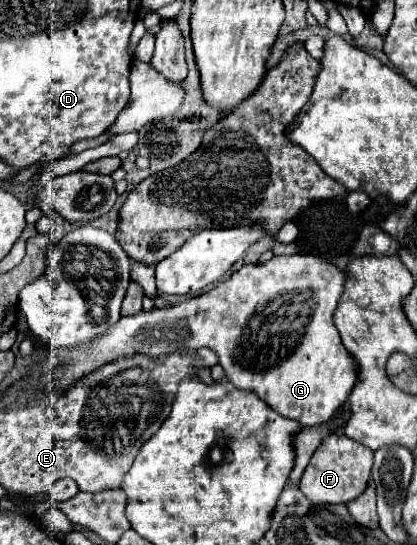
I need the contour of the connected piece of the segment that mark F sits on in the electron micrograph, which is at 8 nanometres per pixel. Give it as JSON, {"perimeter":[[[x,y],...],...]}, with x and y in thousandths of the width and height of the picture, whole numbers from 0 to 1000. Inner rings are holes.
{"perimeter":[[[791,794],[772,813],[767,824],[753,831],[753,842],[739,850],[724,883],[719,901],[748,919],[748,923],[830,923],[854,916],[887,879],[892,864],[892,828],[830,798]]]}

